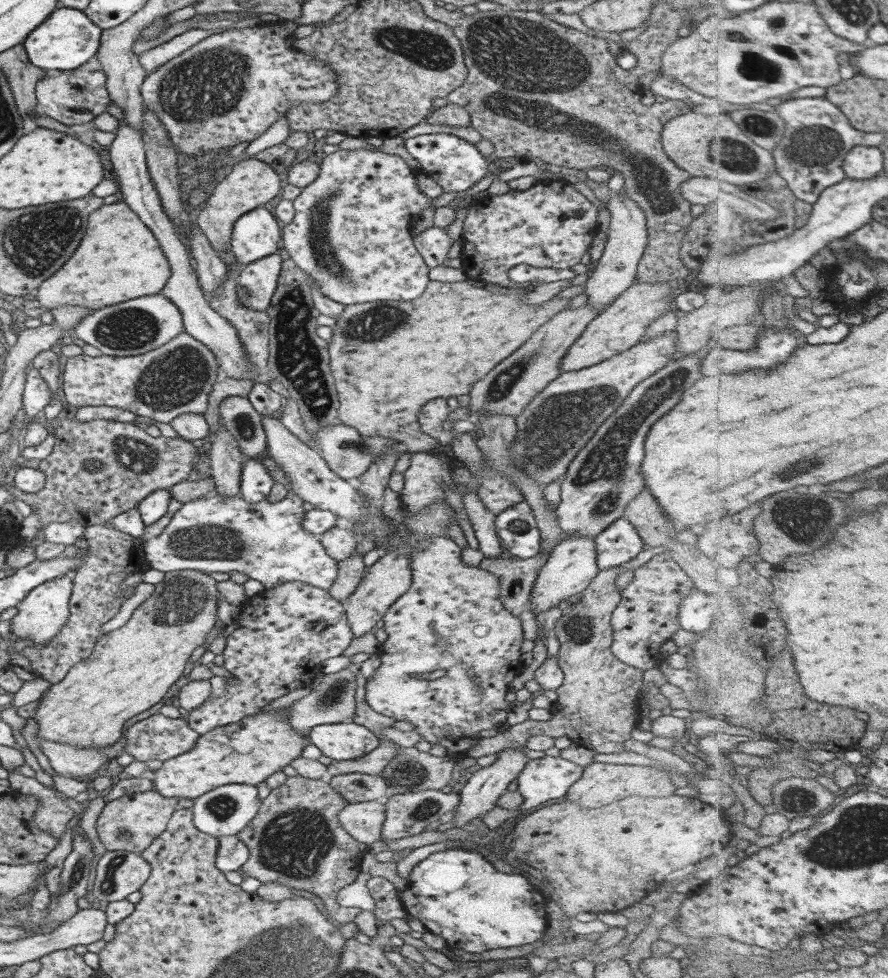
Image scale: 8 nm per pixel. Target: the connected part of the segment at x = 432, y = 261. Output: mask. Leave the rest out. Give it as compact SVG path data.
M433 226L414 236L414 245L422 255L424 265L428 269L445 265L450 248L454 241L448 237L446 230Z

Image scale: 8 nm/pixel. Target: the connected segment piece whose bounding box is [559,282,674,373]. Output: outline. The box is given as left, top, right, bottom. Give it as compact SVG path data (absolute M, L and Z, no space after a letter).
M674 282L664 283L635 283L628 287L620 296L617 296L609 308L602 311L594 320L588 324L583 334L570 346L570 350L562 357L559 369L561 372L572 372L582 370L588 366L594 366L608 358L625 352L641 342L642 336L646 332L647 326L653 321L660 318L666 311L671 309L670 285Z

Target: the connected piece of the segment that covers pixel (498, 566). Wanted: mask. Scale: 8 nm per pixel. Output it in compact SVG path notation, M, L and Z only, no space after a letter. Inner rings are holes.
M541 546L540 552L530 558L497 558L496 560L492 560L492 558L484 557L479 564L481 569L488 571L488 573L494 575L494 577L498 579L498 600L502 603L504 609L510 611L514 616L521 620L521 625L523 626L523 636L526 640L534 641L537 638L538 625L536 625L535 613L531 611L529 598L533 582L538 576L538 571L546 562L545 552L542 550Z

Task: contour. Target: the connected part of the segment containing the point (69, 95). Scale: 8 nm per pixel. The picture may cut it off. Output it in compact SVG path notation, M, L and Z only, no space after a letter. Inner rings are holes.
M72 70L57 77L46 75L36 85L38 112L66 125L82 124L93 120L98 114L107 112L111 98L106 88L106 75L103 71Z

